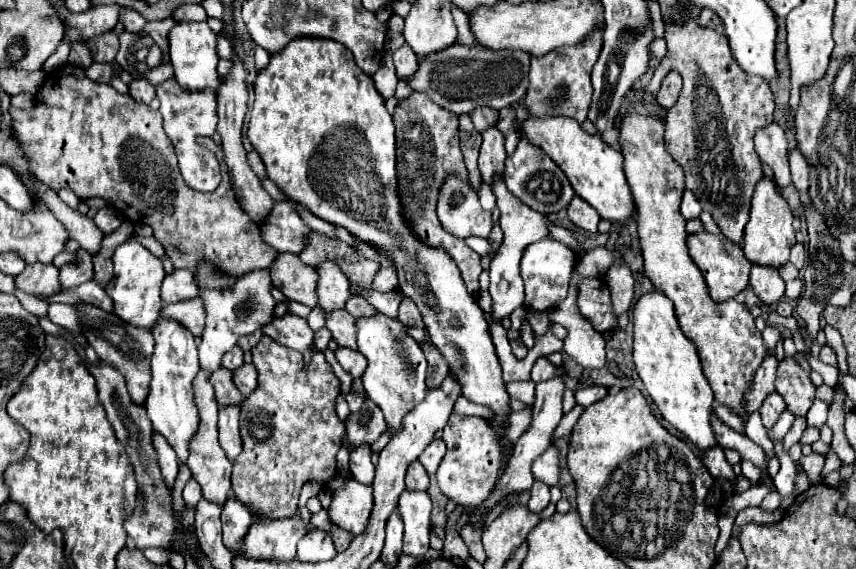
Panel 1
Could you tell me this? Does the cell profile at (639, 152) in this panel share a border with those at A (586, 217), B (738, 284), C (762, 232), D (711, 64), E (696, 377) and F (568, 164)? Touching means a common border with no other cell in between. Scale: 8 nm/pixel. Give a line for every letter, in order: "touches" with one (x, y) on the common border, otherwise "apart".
A: apart
B: touches (703, 275)
C: apart
D: touches (671, 154)
E: touches (689, 340)
F: touches (628, 184)

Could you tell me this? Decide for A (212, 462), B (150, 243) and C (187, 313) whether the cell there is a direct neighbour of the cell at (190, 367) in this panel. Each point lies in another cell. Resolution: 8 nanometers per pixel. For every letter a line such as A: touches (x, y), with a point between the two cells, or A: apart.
A: touches (198, 415)
B: apart
C: touches (180, 323)

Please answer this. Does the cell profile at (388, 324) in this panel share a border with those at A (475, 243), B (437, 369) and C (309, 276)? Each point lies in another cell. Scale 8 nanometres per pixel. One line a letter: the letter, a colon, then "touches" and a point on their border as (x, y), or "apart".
A: apart
B: touches (427, 365)
C: apart

